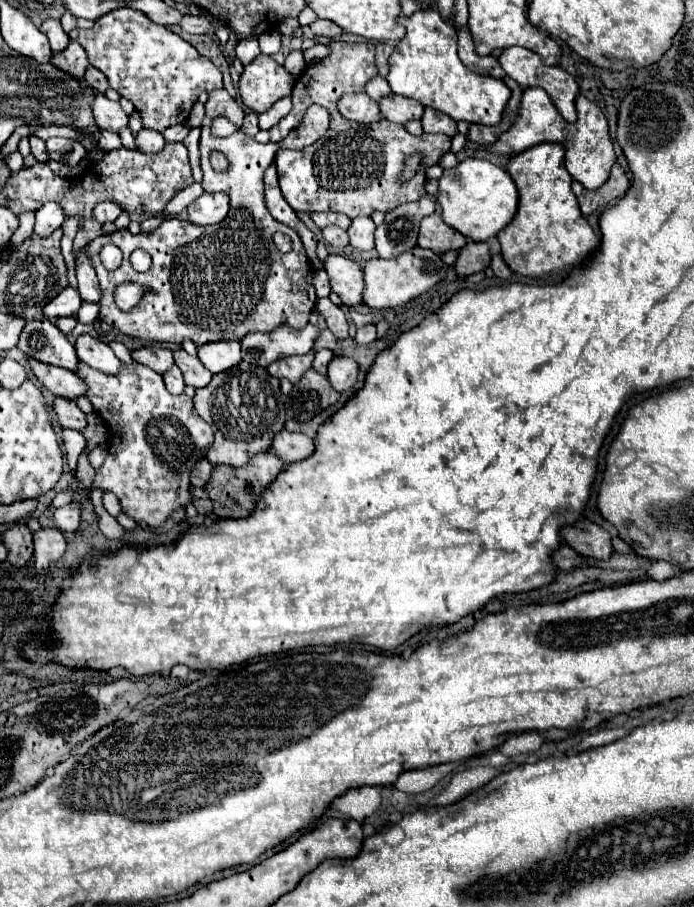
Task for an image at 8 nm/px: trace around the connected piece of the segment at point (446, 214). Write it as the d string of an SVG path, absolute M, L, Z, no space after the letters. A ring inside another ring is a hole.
M467 157L455 169L443 171L439 179L437 203L441 205L443 221L473 241L495 237L513 219L517 201L517 187L509 173L485 159Z

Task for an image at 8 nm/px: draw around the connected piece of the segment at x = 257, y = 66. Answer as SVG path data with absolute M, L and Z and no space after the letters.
M269 55L255 57L239 79L239 91L243 105L255 113L265 113L275 101L289 95L293 89L293 77L283 65L277 65Z

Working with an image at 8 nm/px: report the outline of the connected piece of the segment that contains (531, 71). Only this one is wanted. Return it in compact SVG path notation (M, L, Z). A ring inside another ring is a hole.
M509 47L509 49L505 49L501 53L501 57L499 57L499 63L505 69L505 73L509 77L513 77L521 87L541 87L541 89L545 89L565 121L569 121L569 123L577 121L575 97L579 93L579 87L575 85L575 79L567 71L563 71L559 65L547 67L537 53L533 53L529 49L523 49L523 47Z

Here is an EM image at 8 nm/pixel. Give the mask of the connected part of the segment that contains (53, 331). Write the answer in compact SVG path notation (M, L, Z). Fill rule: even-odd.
M47 319L43 321L27 321L19 345L27 357L33 357L41 363L65 367L69 371L77 369L77 353L69 339Z

